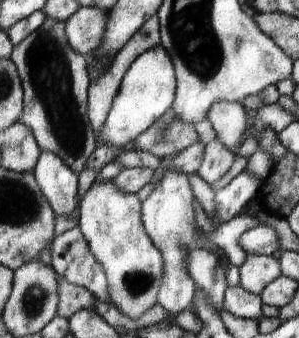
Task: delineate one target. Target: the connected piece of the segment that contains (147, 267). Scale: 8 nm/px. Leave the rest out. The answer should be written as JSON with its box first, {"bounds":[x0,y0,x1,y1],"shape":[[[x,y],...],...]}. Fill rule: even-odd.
{"bounds":[79,179,163,319],"shape":[[[120,179],[97,180],[82,199],[80,210],[79,224],[93,253],[107,270],[114,306],[131,319],[141,317],[157,303],[163,277],[163,257],[146,232],[140,197],[125,192]]]}

